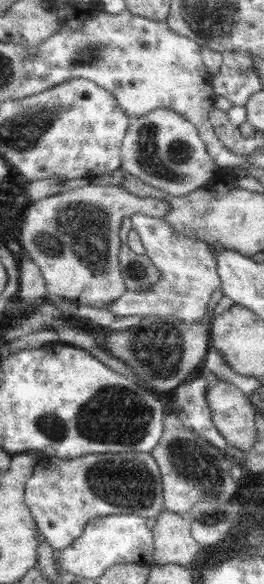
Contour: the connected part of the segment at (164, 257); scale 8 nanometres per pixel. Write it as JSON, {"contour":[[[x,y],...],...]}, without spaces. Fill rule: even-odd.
{"contour":[[[135,213],[132,228],[139,234],[146,255],[161,274],[147,291],[125,291],[107,310],[117,316],[175,316],[187,324],[199,322],[207,314],[213,293],[220,290],[220,276],[212,248],[200,238],[180,236],[167,219]]]}

